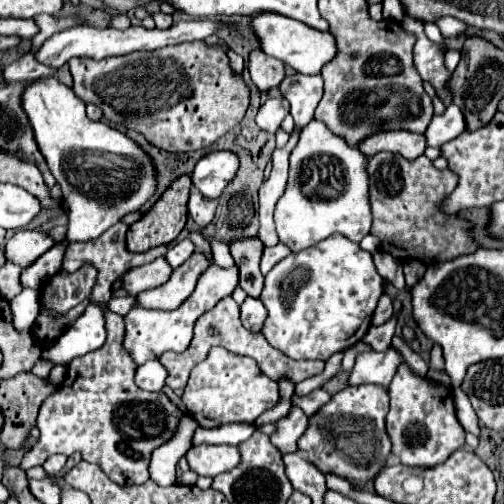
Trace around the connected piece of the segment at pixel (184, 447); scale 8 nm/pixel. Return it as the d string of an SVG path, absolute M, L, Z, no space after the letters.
M185 414L179 420L177 432L173 434L173 438L153 450L153 458L149 464L151 480L155 480L159 486L171 486L175 482L177 462L191 448L191 438L197 428L199 424L189 414Z

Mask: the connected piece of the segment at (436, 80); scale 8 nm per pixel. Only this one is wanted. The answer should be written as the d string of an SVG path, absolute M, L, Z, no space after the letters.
M411 16L403 18L403 28L405 28L405 32L409 32L417 38L415 48L413 48L413 62L417 66L419 76L425 82L429 82L435 88L435 94L443 100L443 104L449 106L453 102L453 92L449 92L449 86L447 86L451 72L445 68L445 58L443 58L441 46L431 42L423 32L423 22L413 20Z

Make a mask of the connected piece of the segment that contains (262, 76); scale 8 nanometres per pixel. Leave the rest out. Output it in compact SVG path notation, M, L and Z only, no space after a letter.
M253 50L249 56L249 72L261 92L277 88L285 78L285 64L277 58L265 56L261 50Z

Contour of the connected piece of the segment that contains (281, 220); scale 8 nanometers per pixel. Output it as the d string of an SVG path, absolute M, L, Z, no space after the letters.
M311 120L303 130L297 146L291 152L291 170L287 190L277 202L275 224L279 240L291 248L291 252L301 252L331 234L343 234L353 242L361 242L371 230L371 208L369 208L369 186L367 186L367 156L359 150L349 150L343 138L335 136L321 120Z

